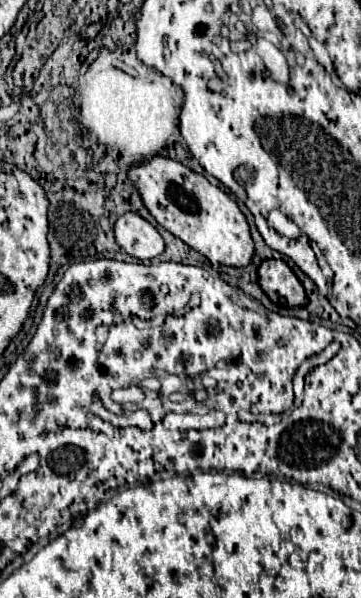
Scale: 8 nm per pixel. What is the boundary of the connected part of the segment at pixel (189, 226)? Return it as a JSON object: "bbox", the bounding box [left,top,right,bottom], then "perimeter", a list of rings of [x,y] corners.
{"bbox":[129,156,255,268],"perimeter":[[[155,156],[149,162],[135,164],[129,170],[129,178],[155,220],[187,246],[207,256],[211,264],[235,268],[251,264],[255,244],[245,214],[239,210],[235,200],[231,200],[219,186],[213,186],[205,176],[189,170],[177,160]]]}

